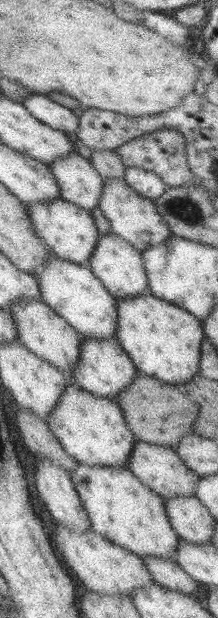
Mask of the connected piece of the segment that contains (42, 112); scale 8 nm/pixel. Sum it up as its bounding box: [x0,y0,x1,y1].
[21,93,78,134]

